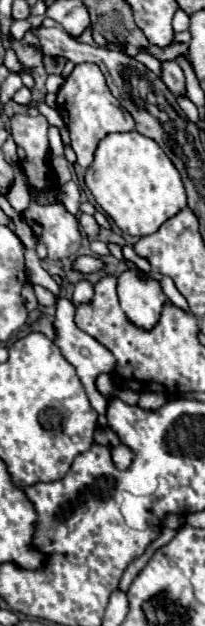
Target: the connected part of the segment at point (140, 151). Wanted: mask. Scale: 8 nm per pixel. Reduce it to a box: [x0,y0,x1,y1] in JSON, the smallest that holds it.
[84,130,186,238]

